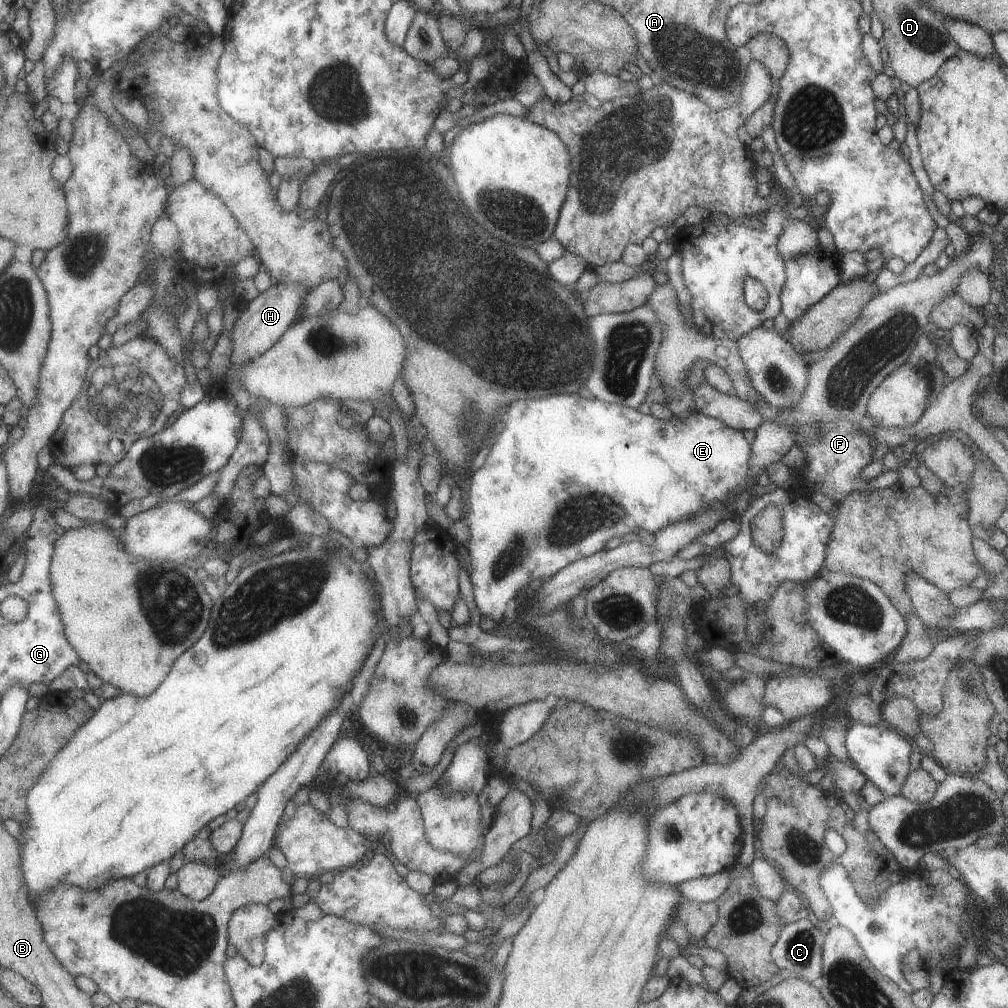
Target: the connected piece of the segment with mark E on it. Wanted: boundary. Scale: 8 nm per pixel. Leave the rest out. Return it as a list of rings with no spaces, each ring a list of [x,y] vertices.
[[[565,394],[565,396],[551,396],[541,400],[525,400],[511,404],[507,418],[505,418],[505,430],[496,431],[497,440],[492,445],[484,464],[475,471],[469,480],[469,516],[467,523],[471,532],[468,541],[468,554],[471,555],[470,580],[474,589],[474,599],[478,614],[492,619],[499,624],[507,618],[513,603],[527,590],[543,581],[558,575],[563,568],[570,566],[585,556],[594,555],[602,551],[602,547],[612,538],[620,538],[627,533],[636,533],[637,530],[645,530],[649,533],[665,528],[677,520],[689,518],[693,512],[699,512],[703,506],[721,505],[723,500],[735,496],[741,488],[741,484],[747,478],[747,464],[750,454],[750,436],[745,432],[734,430],[725,426],[712,417],[694,411],[685,419],[672,417],[669,420],[657,420],[651,415],[643,415],[633,408],[623,407],[612,403],[605,403],[595,398],[581,398],[577,394]]]

